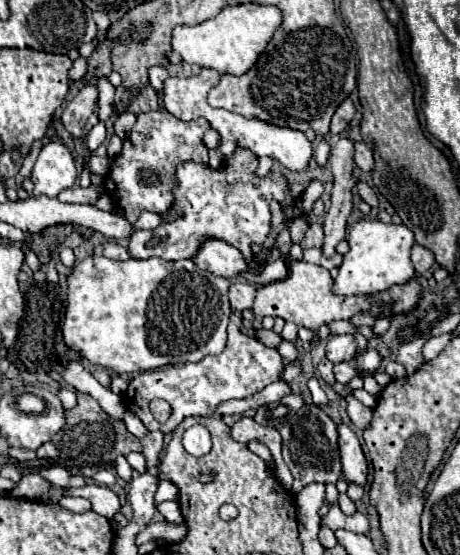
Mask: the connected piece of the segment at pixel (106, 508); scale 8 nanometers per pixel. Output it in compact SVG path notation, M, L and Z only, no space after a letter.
M86 485L86 487L80 487L80 489L64 489L66 495L74 495L74 497L86 497L90 499L92 503L92 509L106 517L106 519L112 519L118 511L120 511L120 501L118 501L118 495L114 491L110 491L108 487L100 487L100 485Z

